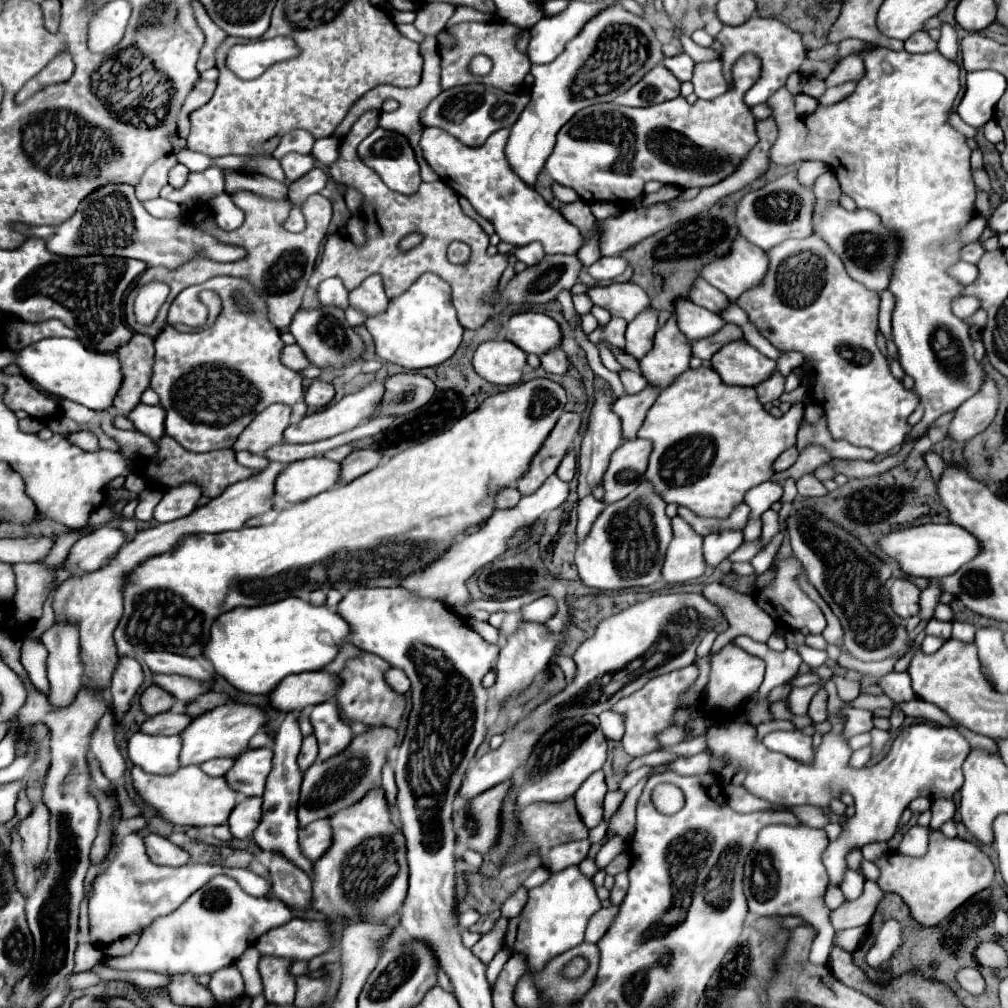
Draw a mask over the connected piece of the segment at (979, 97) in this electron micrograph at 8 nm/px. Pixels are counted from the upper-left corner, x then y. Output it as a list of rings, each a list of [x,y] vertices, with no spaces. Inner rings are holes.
[[[978,70],[968,72],[966,76],[966,92],[962,102],[958,104],[960,118],[978,128],[984,126],[994,116],[994,106],[1004,94],[1006,80],[1000,72],[994,70]]]

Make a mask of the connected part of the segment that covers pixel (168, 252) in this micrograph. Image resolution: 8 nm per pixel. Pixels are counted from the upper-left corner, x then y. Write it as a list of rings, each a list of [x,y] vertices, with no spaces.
[[[108,184],[92,194],[88,194],[76,214],[62,222],[54,236],[46,240],[46,248],[52,254],[78,258],[78,256],[122,256],[136,258],[148,266],[176,268],[186,260],[202,254],[216,262],[236,262],[244,256],[244,248],[228,246],[216,242],[216,238],[204,234],[202,230],[182,224],[182,220],[160,220],[146,212],[146,208],[136,200],[130,184]]]

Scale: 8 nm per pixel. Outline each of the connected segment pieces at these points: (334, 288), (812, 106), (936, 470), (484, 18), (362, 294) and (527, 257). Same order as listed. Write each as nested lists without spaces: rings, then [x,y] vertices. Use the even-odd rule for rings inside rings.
[[[328,278],[318,286],[318,298],[324,306],[336,306],[345,310],[349,306],[349,292],[342,281],[337,278]]]
[[[796,94],[794,96],[794,104],[796,104],[796,114],[798,116],[808,116],[818,108],[816,98],[812,98],[808,94]]]
[[[934,452],[926,454],[925,462],[928,464],[928,468],[930,468],[930,472],[932,472],[932,480],[934,480],[934,484],[936,484],[936,480],[940,480],[940,474],[944,472],[944,462],[942,462],[942,458],[940,458],[938,454],[934,454]]]
[[[456,8],[456,12],[448,20],[448,26],[454,26],[458,22],[490,22],[490,20],[492,20],[490,14],[482,14],[472,8]]]
[[[370,276],[358,288],[354,288],[350,292],[350,306],[364,312],[366,316],[382,314],[382,310],[388,308],[388,298],[382,288],[382,278]]]
[[[530,242],[528,246],[520,246],[514,250],[514,256],[524,262],[526,266],[534,266],[536,262],[540,262],[544,258],[544,250],[540,242]]]

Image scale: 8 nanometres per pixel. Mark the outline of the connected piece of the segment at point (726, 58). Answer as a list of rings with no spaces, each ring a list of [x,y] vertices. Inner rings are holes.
[[[754,16],[754,18],[746,20],[740,26],[724,26],[718,32],[716,40],[722,44],[720,60],[722,60],[722,70],[724,70],[724,78],[726,80],[730,78],[732,64],[744,52],[754,52],[762,60],[762,76],[760,76],[760,80],[756,82],[756,86],[752,86],[744,94],[744,102],[748,106],[764,104],[774,92],[778,92],[784,86],[786,78],[792,72],[796,72],[800,68],[800,64],[804,62],[804,58],[806,58],[806,50],[802,46],[802,36],[798,32],[794,32],[792,28],[788,28],[786,24],[782,24],[780,20],[776,20],[776,18],[760,18],[760,16]]]

